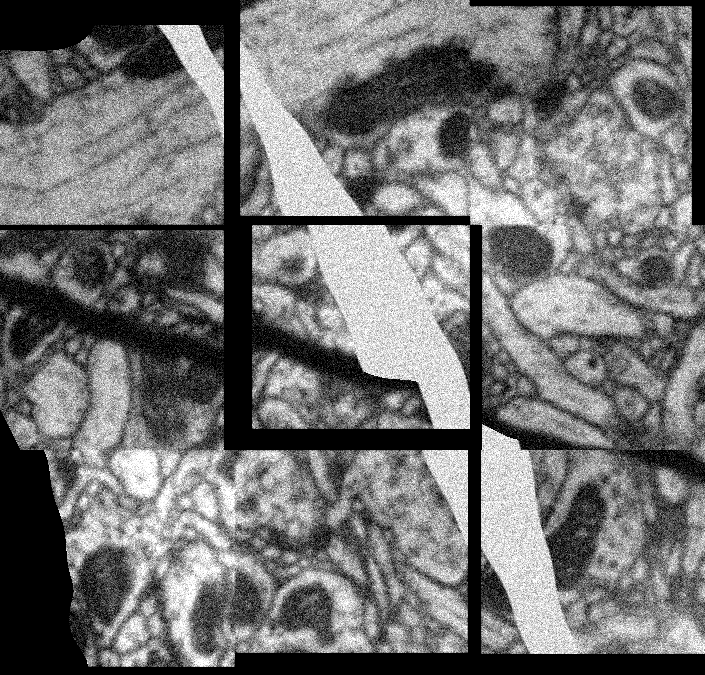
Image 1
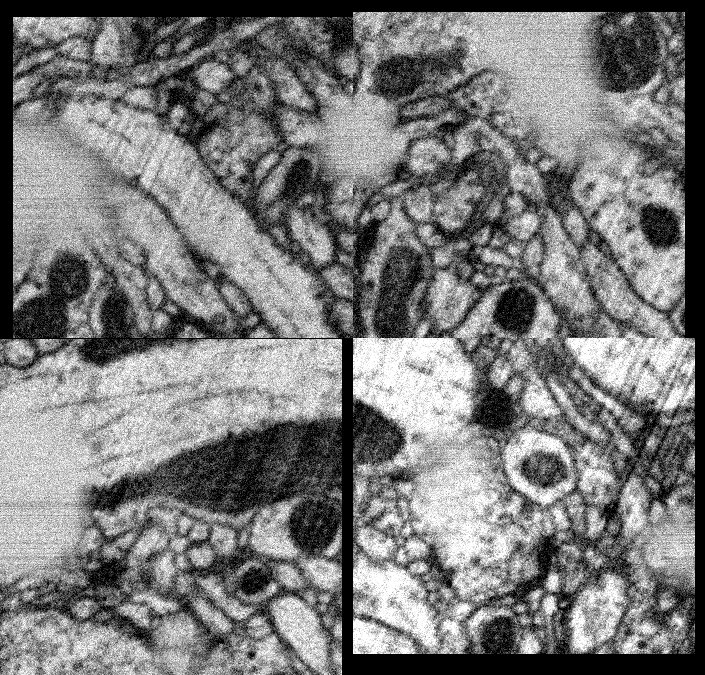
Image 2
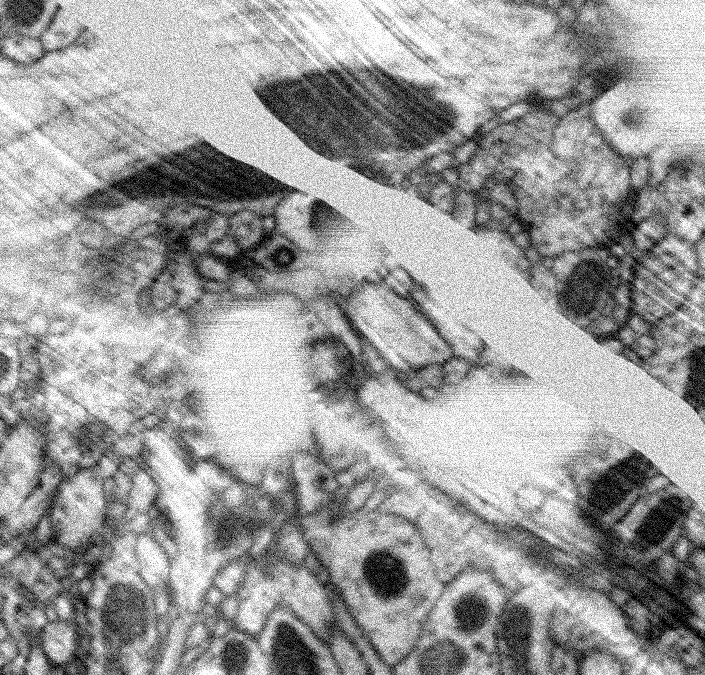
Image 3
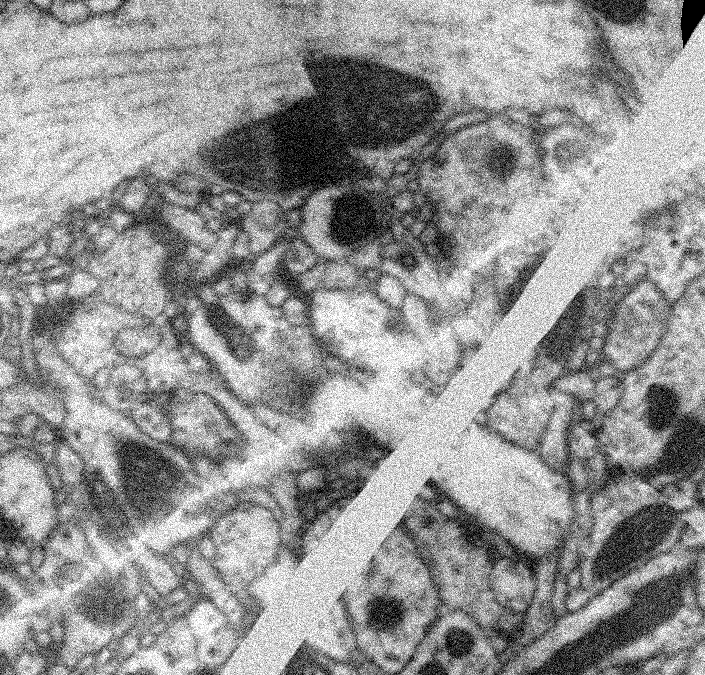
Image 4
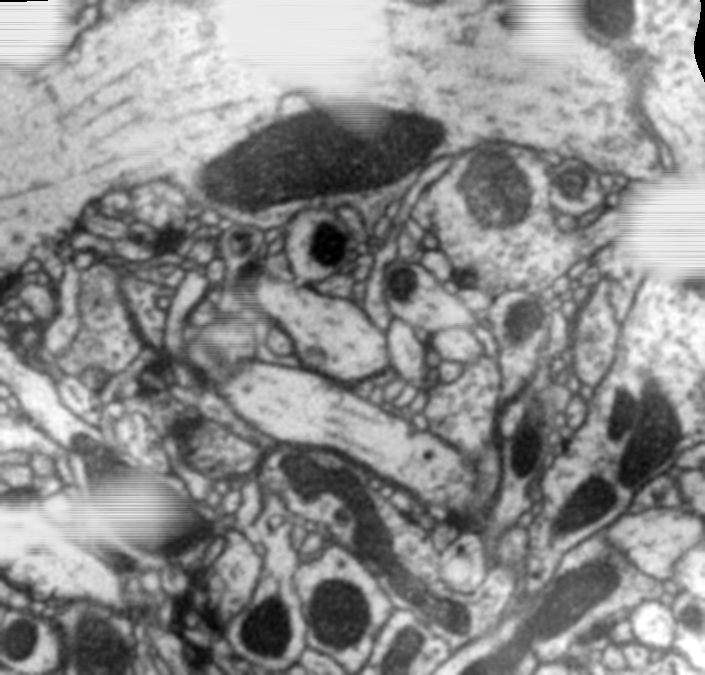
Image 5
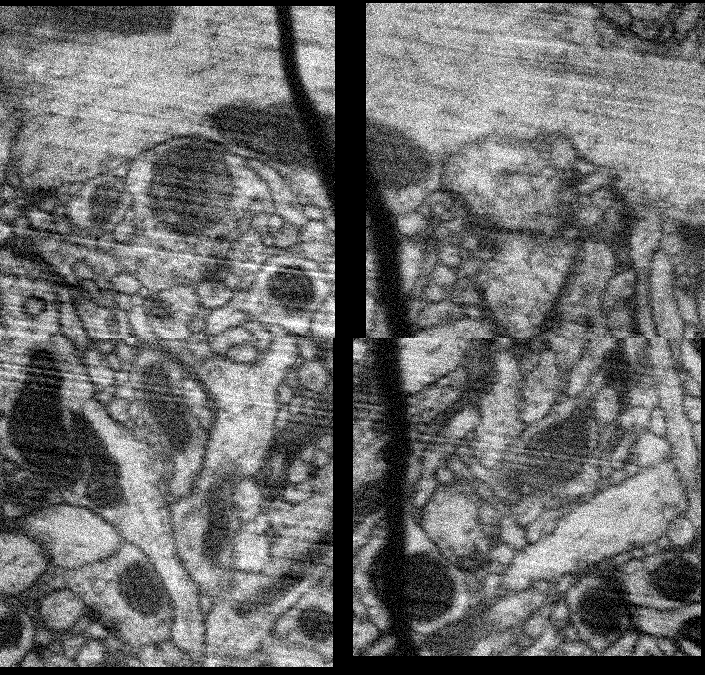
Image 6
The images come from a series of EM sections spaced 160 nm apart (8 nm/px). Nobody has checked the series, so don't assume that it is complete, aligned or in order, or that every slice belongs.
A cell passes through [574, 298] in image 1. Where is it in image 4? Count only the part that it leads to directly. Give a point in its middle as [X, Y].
[353, 325]

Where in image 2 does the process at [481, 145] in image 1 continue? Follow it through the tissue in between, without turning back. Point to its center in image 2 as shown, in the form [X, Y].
[378, 547]

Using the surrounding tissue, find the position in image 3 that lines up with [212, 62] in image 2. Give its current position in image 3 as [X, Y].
[627, 343]

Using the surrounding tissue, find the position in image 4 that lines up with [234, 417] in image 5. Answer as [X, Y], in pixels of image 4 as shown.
[236, 391]

